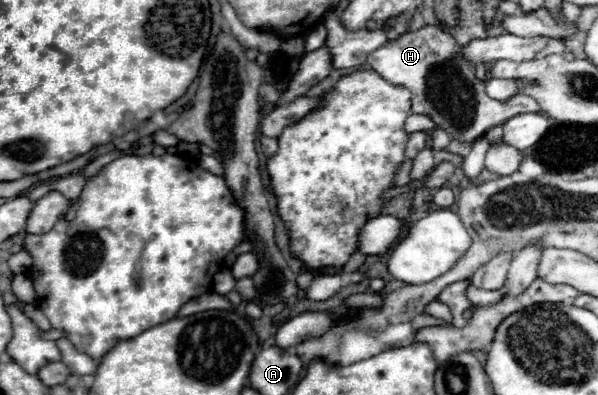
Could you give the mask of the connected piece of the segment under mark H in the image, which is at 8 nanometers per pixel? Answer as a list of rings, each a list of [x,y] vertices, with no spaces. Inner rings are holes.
[[[424,26],[424,28],[416,30],[416,32],[406,32],[406,34],[398,36],[398,38],[394,38],[394,40],[388,40],[384,46],[376,48],[376,52],[368,54],[366,64],[372,70],[376,70],[380,76],[384,76],[388,82],[404,84],[404,86],[410,88],[410,92],[412,92],[412,112],[414,114],[430,116],[448,134],[460,136],[464,142],[474,142],[476,138],[486,134],[496,124],[502,124],[502,122],[506,122],[508,118],[512,118],[512,116],[516,116],[520,112],[542,112],[538,102],[532,100],[532,96],[528,96],[528,94],[518,94],[508,102],[492,100],[484,92],[484,80],[476,78],[474,66],[468,64],[468,60],[464,60],[464,56],[460,56],[460,48],[462,46],[454,40],[454,36],[450,32],[446,32],[442,26]]]

